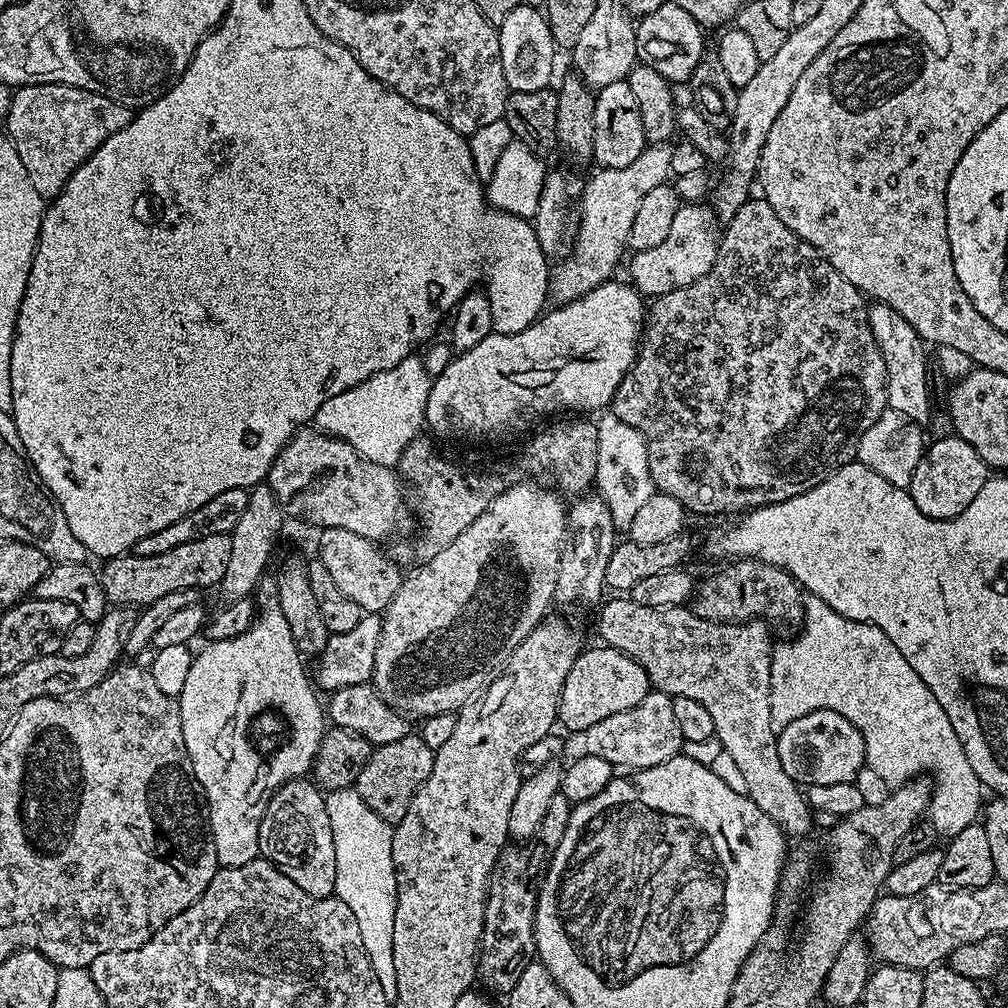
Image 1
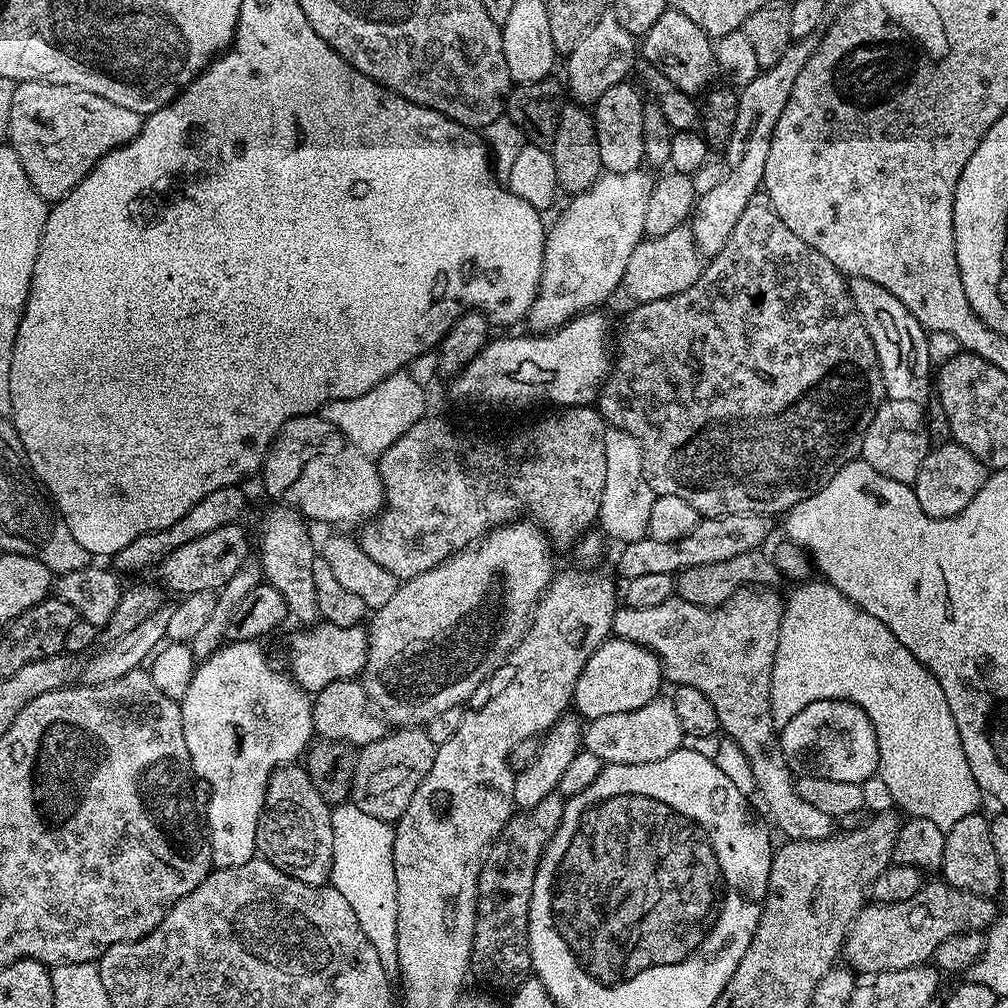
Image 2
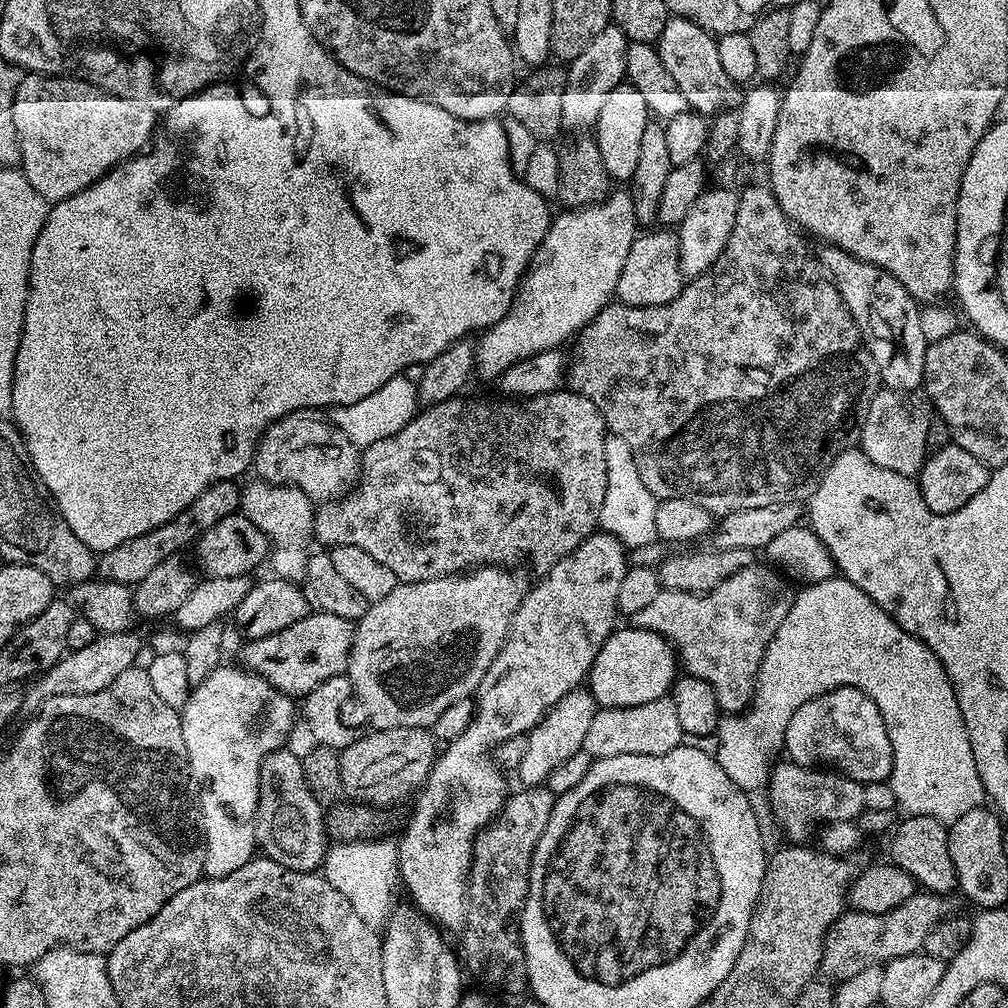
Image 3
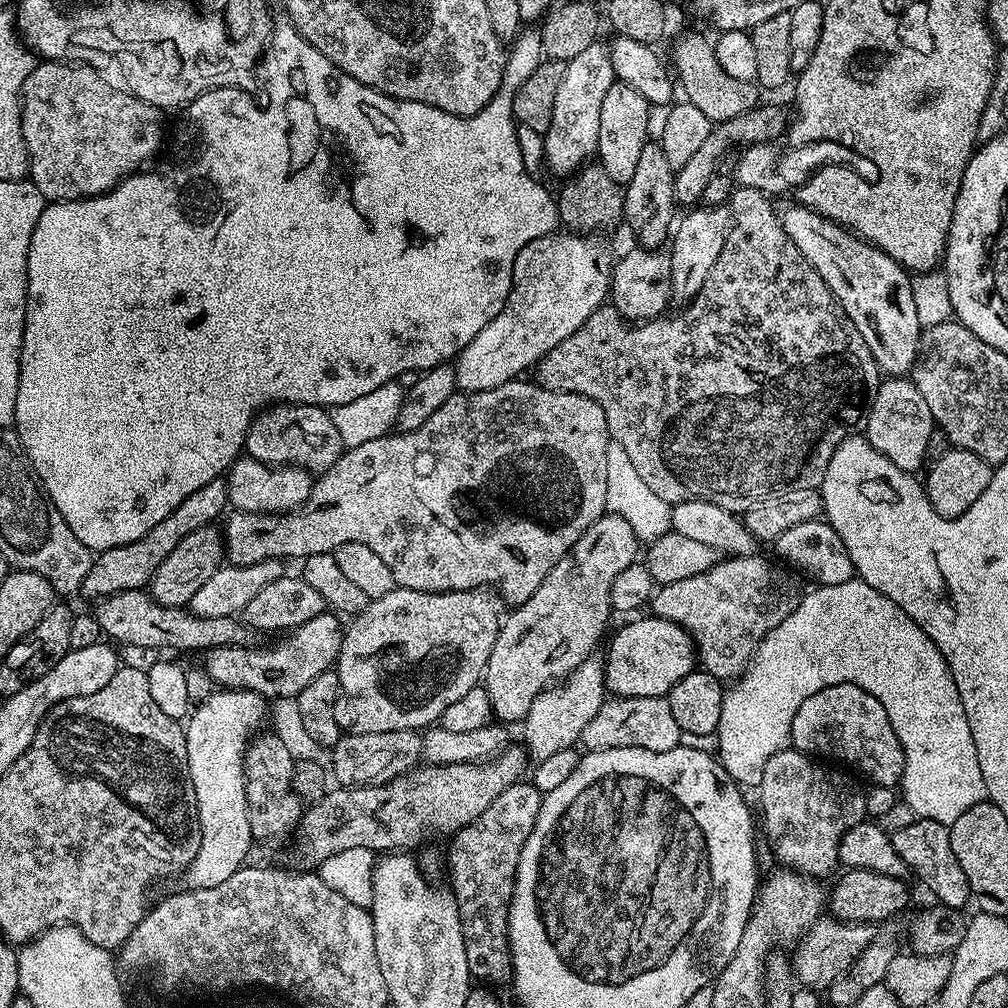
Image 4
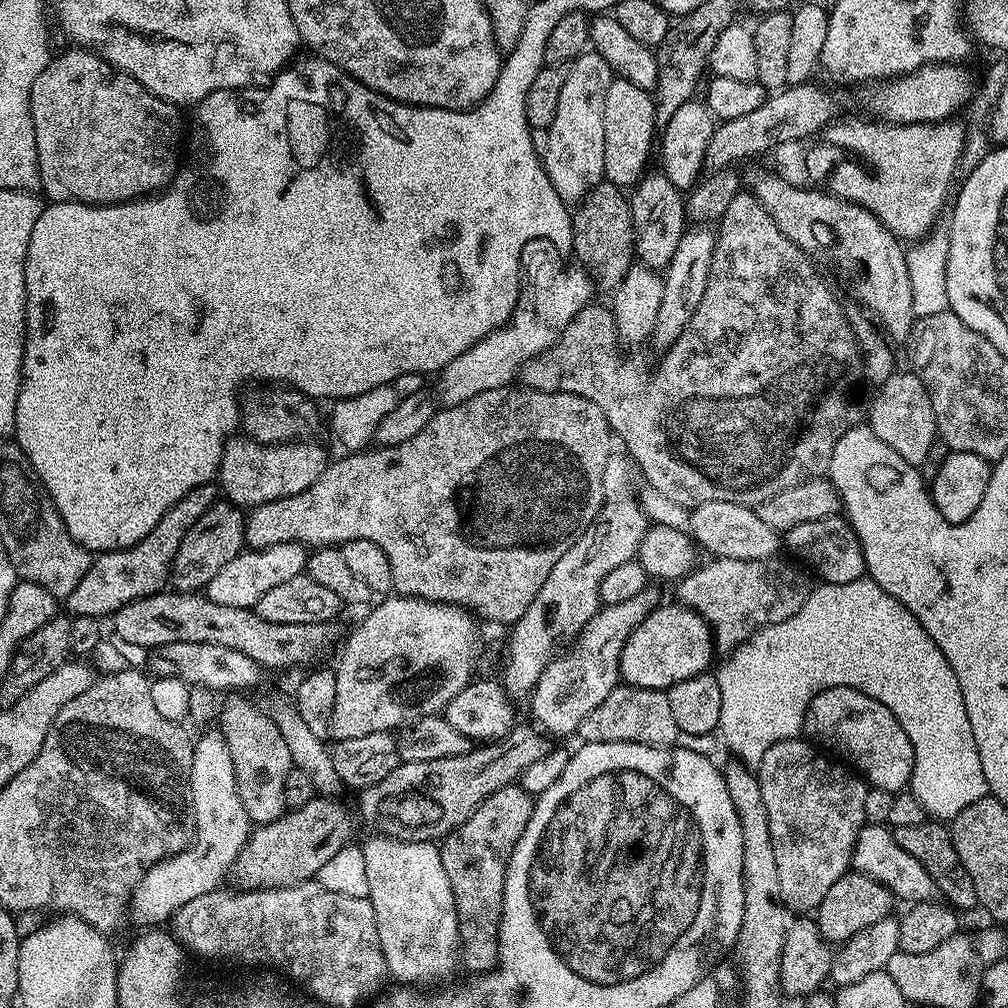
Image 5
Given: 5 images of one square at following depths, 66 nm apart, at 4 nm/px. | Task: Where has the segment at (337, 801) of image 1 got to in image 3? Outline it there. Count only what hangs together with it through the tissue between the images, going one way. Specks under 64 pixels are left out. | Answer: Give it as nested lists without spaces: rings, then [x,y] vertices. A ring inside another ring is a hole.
[[[369,838],[366,840],[346,840],[336,842],[324,854],[322,875],[325,880],[354,906],[354,914],[362,918],[362,922],[371,928],[380,930],[388,922],[394,911],[392,903],[398,892],[398,869],[400,853],[397,845],[385,838]]]

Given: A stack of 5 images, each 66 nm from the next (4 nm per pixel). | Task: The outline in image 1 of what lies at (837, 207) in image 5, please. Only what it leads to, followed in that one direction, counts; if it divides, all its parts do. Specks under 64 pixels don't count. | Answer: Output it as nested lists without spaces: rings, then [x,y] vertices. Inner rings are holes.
[[[876,302],[869,307],[868,321],[870,322],[870,330],[876,339],[878,350],[882,350],[882,358],[886,362],[886,386],[888,387],[888,407],[895,410],[917,424],[924,426],[928,423],[928,411],[932,408],[932,398],[930,395],[930,387],[928,388],[928,364],[930,368],[930,356],[924,353],[926,342],[919,334],[910,326],[910,322],[906,322],[906,318],[902,318],[902,314],[898,314],[898,310],[894,310],[890,306]]]

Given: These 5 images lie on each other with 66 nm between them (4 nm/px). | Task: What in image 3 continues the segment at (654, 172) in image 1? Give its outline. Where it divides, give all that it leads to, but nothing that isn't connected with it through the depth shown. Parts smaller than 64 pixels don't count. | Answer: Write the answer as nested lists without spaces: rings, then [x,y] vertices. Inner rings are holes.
[[[616,190],[599,204],[561,212],[557,220],[555,217],[551,221],[547,234],[536,247],[510,310],[479,337],[480,344],[478,340],[475,345],[474,372],[477,377],[481,376],[492,382],[499,381],[505,370],[519,360],[525,360],[539,352],[559,349],[559,344],[567,345],[615,297],[618,274],[622,274],[622,266],[626,266],[626,254],[630,254],[630,246],[638,235],[638,221],[631,195],[627,191],[624,193]]]

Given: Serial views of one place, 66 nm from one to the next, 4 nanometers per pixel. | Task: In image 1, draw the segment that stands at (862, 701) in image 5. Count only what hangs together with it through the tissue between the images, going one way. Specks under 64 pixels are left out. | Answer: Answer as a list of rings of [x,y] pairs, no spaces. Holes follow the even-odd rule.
[[[814,710],[794,718],[790,726],[779,729],[776,737],[778,758],[782,758],[782,770],[801,786],[809,784],[853,783],[855,772],[862,767],[859,759],[852,760],[848,748],[863,749],[862,734],[850,721],[834,710]]]

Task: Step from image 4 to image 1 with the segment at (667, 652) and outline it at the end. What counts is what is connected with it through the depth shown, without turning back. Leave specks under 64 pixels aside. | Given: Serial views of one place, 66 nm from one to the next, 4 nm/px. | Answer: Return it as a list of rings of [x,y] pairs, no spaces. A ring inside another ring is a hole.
[[[599,647],[581,651],[562,686],[558,720],[576,734],[584,733],[594,722],[602,722],[602,718],[610,718],[610,714],[622,714],[622,710],[638,706],[650,691],[646,670],[637,660],[617,648]]]

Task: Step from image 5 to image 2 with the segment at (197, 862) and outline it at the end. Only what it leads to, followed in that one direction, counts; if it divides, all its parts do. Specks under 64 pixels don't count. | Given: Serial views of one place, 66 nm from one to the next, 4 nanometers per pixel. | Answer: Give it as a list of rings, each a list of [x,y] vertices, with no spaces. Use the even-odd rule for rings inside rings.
[[[233,640],[225,643],[224,647],[219,648],[210,658],[197,663],[196,673],[190,682],[190,690],[186,690],[183,700],[179,701],[180,713],[182,714],[182,734],[186,734],[186,750],[190,750],[193,773],[199,779],[201,776],[208,783],[209,790],[212,791],[208,796],[208,808],[206,804],[206,823],[208,825],[208,841],[212,851],[212,863],[216,868],[237,868],[246,862],[250,862],[257,855],[256,831],[260,821],[260,812],[264,809],[268,780],[272,777],[273,771],[281,767],[282,762],[299,761],[307,753],[314,740],[312,731],[313,697],[305,692],[303,688],[297,686],[287,671],[281,670],[279,672],[268,661],[268,656],[264,653],[264,646],[258,640]]]

